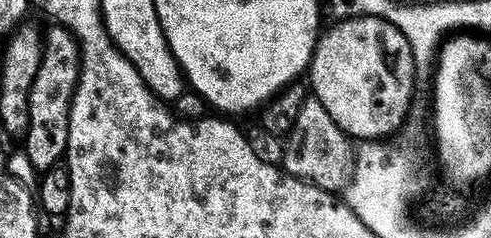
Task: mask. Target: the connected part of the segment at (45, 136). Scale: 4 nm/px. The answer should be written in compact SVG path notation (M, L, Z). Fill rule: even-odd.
M55 23L45 33L45 50L42 67L34 79L29 93L29 123L25 140L26 164L36 174L47 173L55 164L64 160L69 139L69 119L71 101L75 98L75 89L79 86L79 49L75 38L62 25Z

